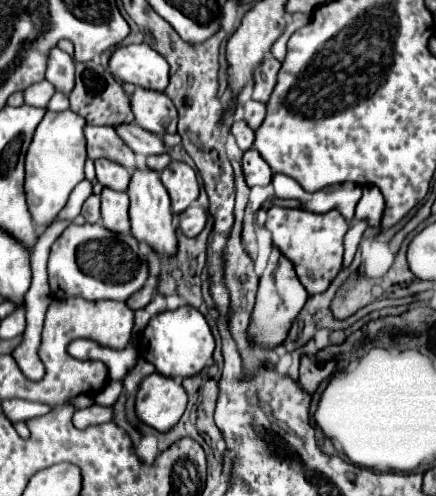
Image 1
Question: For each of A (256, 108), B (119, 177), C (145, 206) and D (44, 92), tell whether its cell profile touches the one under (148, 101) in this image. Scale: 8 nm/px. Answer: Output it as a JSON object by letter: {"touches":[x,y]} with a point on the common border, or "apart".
{"A":"apart","B":"apart","C":"apart","D":"apart"}

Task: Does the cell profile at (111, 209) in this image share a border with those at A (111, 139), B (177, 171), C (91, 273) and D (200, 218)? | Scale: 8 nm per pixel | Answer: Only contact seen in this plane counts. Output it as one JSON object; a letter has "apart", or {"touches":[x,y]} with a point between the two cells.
{"A":"apart","B":"apart","C":{"touches":[109,230]},"D":"apart"}

